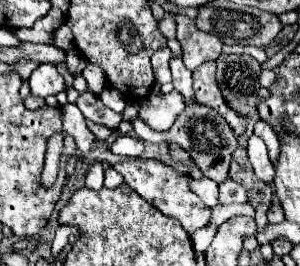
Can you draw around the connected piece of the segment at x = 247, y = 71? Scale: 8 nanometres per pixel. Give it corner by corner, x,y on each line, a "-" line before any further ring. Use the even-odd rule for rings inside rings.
219,55
217,83
231,109
247,117
259,105
259,73
261,63
251,55

